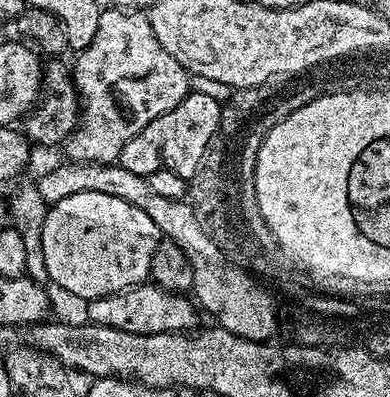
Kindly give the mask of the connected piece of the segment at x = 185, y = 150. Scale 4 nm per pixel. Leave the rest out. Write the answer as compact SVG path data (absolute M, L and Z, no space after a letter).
M197 91L187 94L177 106L169 109L169 113L149 121L149 125L145 125L145 129L141 129L137 137L125 141L117 160L119 166L129 169L129 173L145 176L162 170L172 171L182 179L190 180L203 166L204 158L208 154L207 146L219 131L221 106L220 100L215 100L203 91Z

